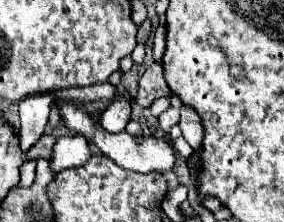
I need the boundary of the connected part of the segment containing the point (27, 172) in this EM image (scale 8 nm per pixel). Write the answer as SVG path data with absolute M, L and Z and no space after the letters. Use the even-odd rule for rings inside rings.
M26 161L20 169L20 185L30 187L36 179L36 161Z

